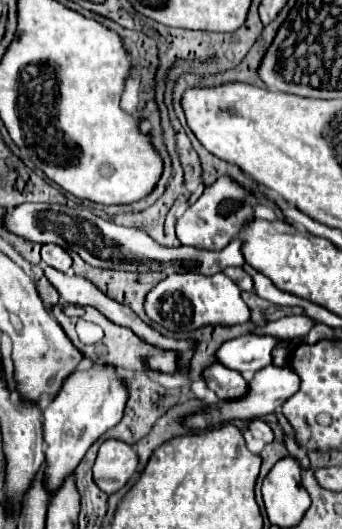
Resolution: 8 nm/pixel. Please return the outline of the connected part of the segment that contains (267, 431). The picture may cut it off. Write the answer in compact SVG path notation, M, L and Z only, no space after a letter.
M252 420L250 422L250 430L252 430L254 438L260 438L264 442L272 442L274 440L274 432L272 432L272 428L264 420Z

